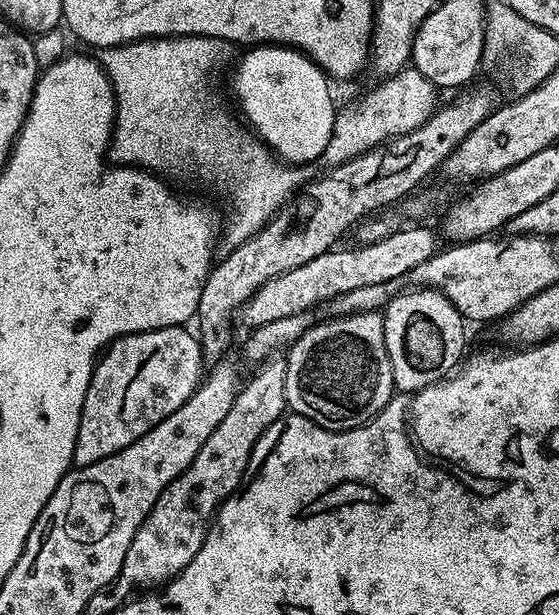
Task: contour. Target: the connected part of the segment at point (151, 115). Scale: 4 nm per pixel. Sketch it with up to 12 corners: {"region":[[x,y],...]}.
{"region":[[212,36],[101,52],[110,163],[185,170],[227,199],[241,246],[302,189],[207,87]]}

